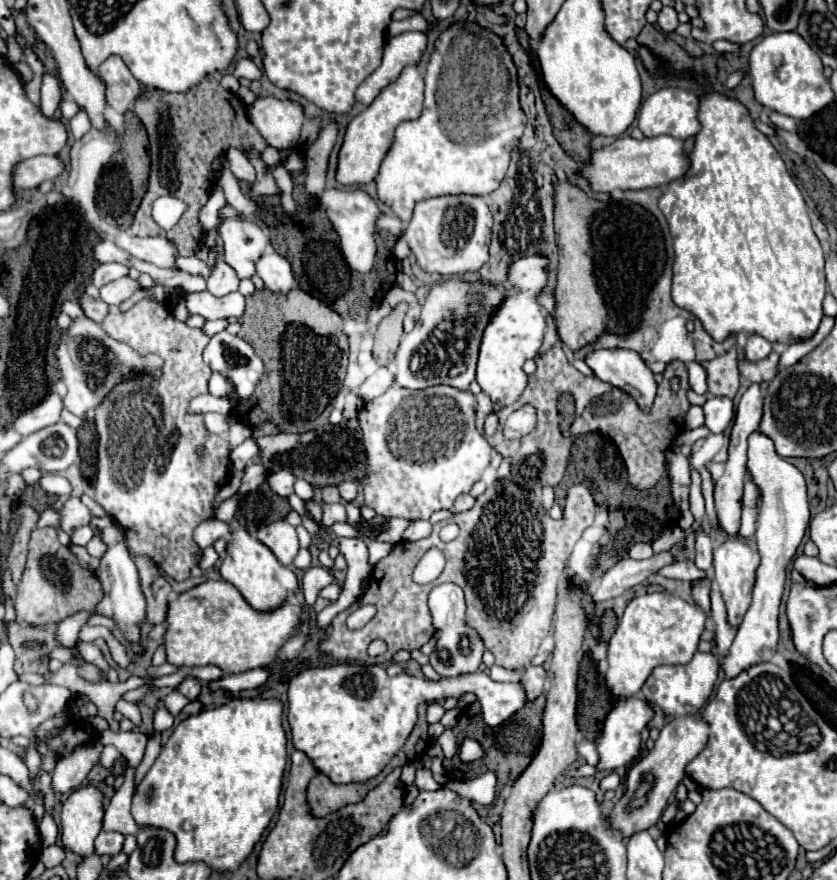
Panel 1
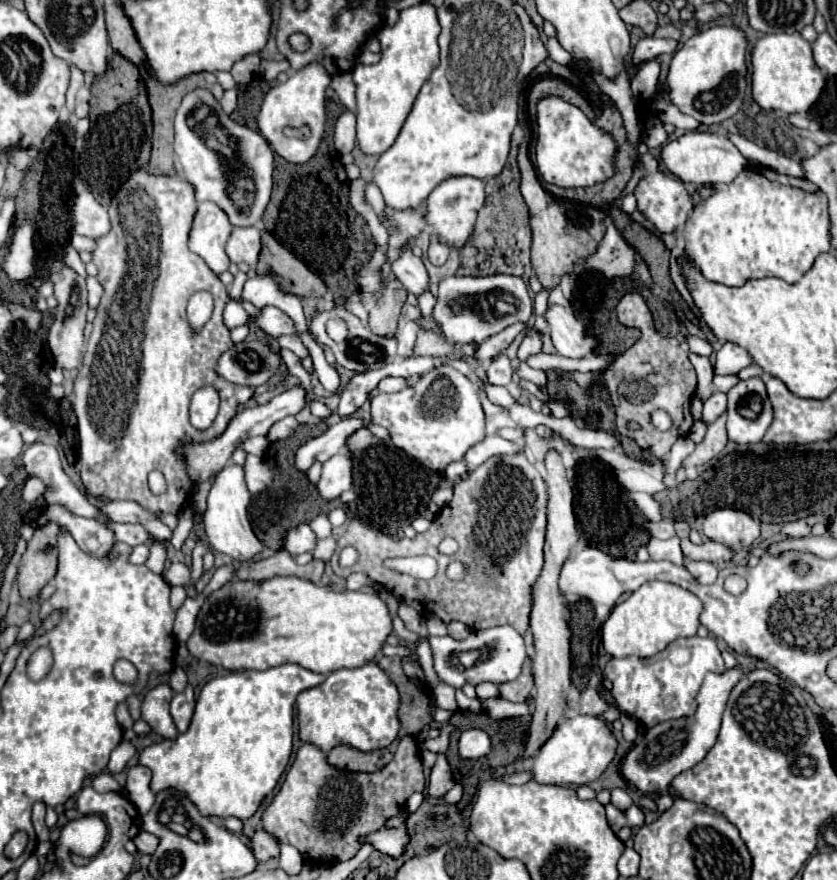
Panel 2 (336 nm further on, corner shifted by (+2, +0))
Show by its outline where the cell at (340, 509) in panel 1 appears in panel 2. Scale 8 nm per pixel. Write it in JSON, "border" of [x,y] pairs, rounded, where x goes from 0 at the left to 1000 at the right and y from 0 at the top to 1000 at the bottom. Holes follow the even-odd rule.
{"border":[[[411,511],[404,518],[397,518],[385,530],[385,543],[380,548],[380,559],[385,566],[397,568],[404,566],[409,559],[421,555],[421,530],[418,516]]]}

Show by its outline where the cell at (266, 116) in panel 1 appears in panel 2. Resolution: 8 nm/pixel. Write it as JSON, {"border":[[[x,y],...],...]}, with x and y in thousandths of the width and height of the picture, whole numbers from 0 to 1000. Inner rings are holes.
{"border":[[[375,68],[370,73],[366,73],[363,77],[354,80],[339,95],[330,95],[327,100],[323,100],[323,105],[318,107],[311,130],[308,130],[308,145],[313,150],[313,155],[323,161],[325,170],[337,177],[344,184],[351,186],[361,186],[368,184],[380,166],[382,159],[387,155],[387,141],[389,141],[389,125],[387,125],[387,116],[389,116],[389,100],[394,98],[397,86],[389,82],[385,68]],[[368,141],[373,152],[370,157],[342,157],[339,155],[339,145],[342,143],[363,143]]]}

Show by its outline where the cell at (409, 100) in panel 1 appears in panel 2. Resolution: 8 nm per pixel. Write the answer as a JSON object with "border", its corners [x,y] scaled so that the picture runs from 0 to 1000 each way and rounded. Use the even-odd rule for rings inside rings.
{"border":[[[504,2],[499,7],[478,11],[471,30],[454,32],[452,73],[423,73],[418,84],[425,95],[425,150],[432,173],[456,175],[471,164],[504,95],[514,86],[516,77],[523,73],[523,39],[526,27],[521,18],[521,7],[514,2]]]}

